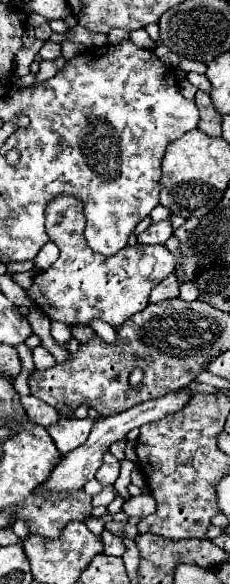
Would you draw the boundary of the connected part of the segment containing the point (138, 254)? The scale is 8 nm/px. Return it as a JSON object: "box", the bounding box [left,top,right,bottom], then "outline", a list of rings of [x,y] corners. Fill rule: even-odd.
{"box":[27,197,175,329],"outline":[[[57,197],[47,207],[47,235],[59,247],[59,259],[45,271],[33,277],[27,297],[37,305],[51,321],[61,321],[69,327],[91,325],[93,319],[109,323],[119,329],[129,317],[143,311],[149,305],[151,289],[175,271],[175,257],[165,245],[133,245],[123,247],[113,257],[105,257],[89,249],[83,237],[83,205],[73,197]]]}

